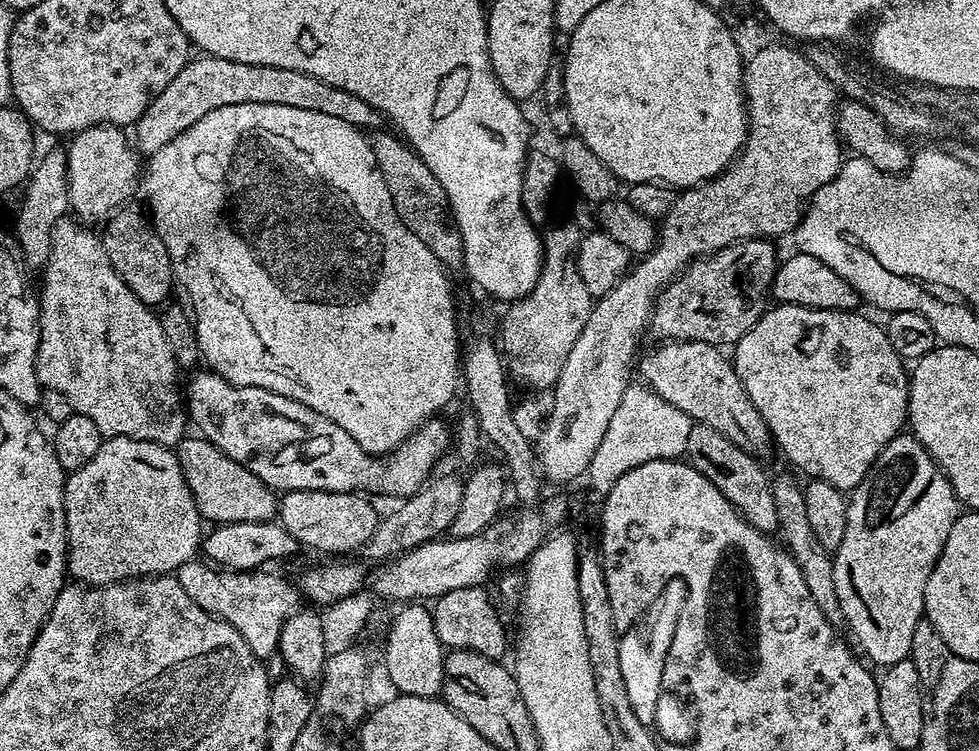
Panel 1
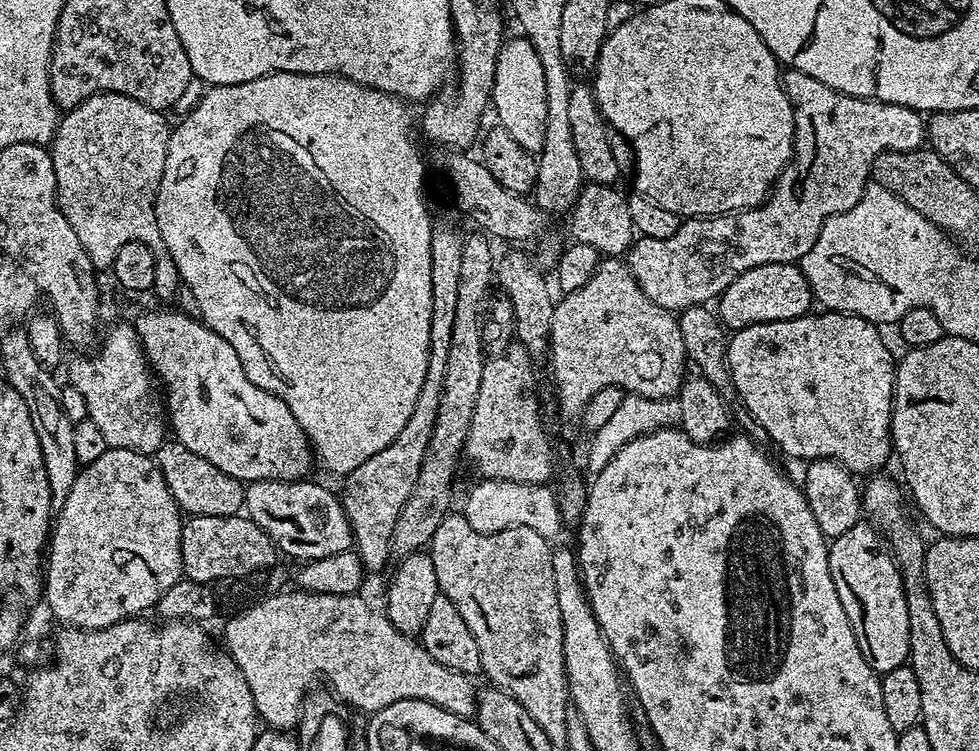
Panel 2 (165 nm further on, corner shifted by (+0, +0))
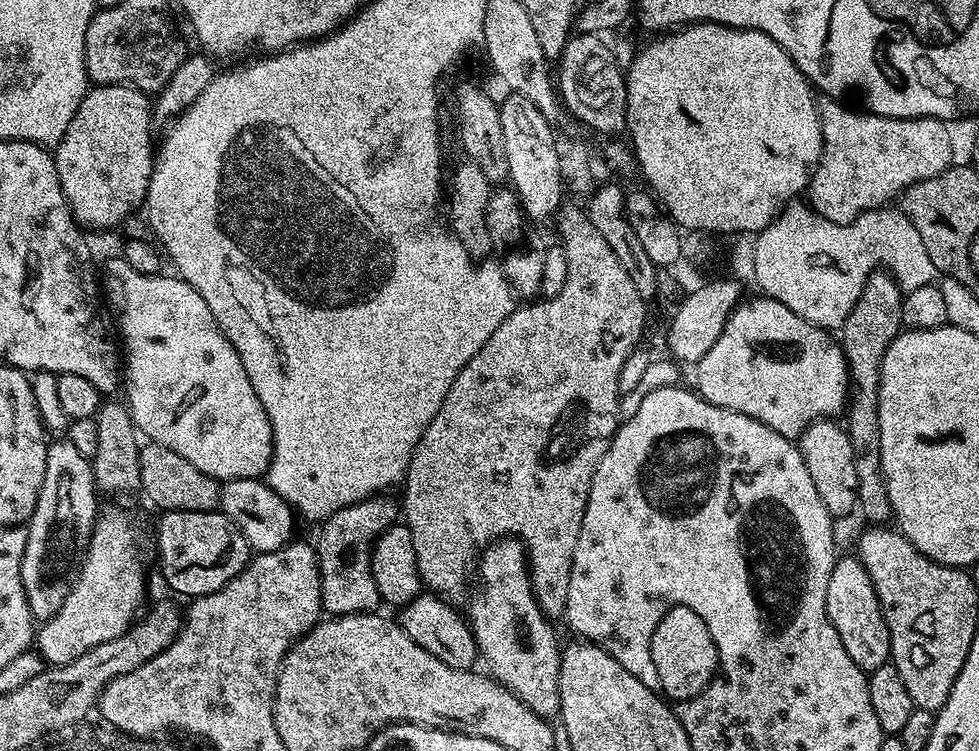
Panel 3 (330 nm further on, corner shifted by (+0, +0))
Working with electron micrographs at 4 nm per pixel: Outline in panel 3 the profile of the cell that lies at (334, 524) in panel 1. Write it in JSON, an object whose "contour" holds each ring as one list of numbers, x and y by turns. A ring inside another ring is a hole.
{"contour":[[238,478,226,480,220,485,220,507,224,517,246,538,253,553,273,552,293,539,297,517,294,509,263,479]]}

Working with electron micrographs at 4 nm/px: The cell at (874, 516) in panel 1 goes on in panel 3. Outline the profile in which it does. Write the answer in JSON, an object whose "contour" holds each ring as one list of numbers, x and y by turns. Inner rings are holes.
{"contour":[[841,555,837,559,830,574,830,586,826,586,826,614,834,630,838,630,838,638,842,638,842,646,846,646,846,654,854,658,856,665,865,674,889,663,892,655,890,630,884,621,878,594,874,590,874,582,870,582,870,574,866,574,866,566,862,566,855,555]]}

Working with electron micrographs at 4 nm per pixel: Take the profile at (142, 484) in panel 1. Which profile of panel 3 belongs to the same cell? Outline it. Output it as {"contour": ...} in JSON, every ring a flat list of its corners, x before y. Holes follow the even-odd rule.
{"contour":[[108,508,105,512,103,509,97,515,88,546,84,549,78,571,66,594,66,602,62,602,62,606,49,620,39,625,34,636,35,647,49,665,74,662,74,658,86,654,88,648,102,646,102,642,110,642,110,638,118,638,127,628,132,627,141,611,140,603,144,600,144,556,140,553,139,534,139,530,132,525,131,514,120,508]]}

